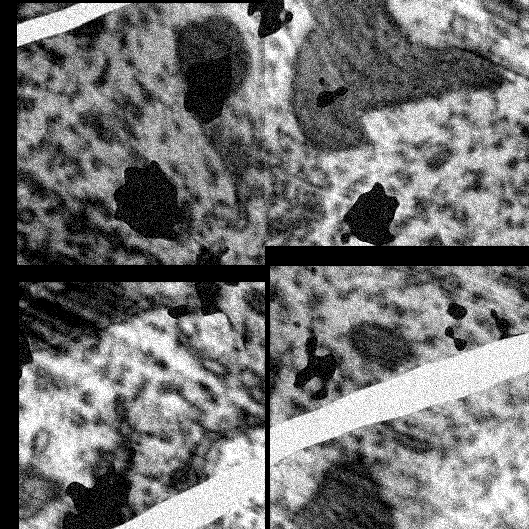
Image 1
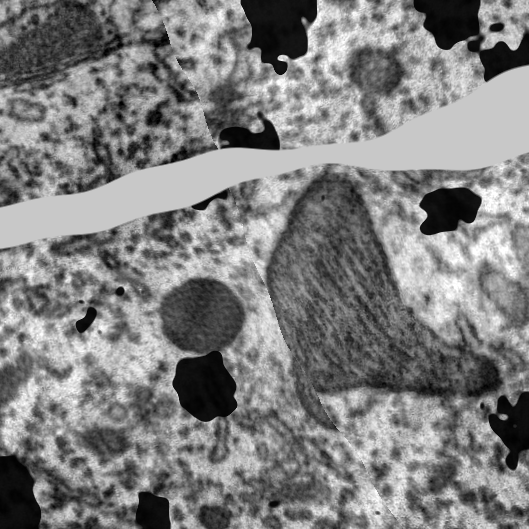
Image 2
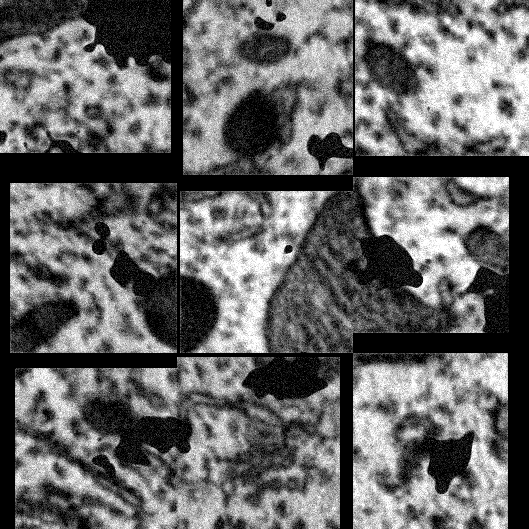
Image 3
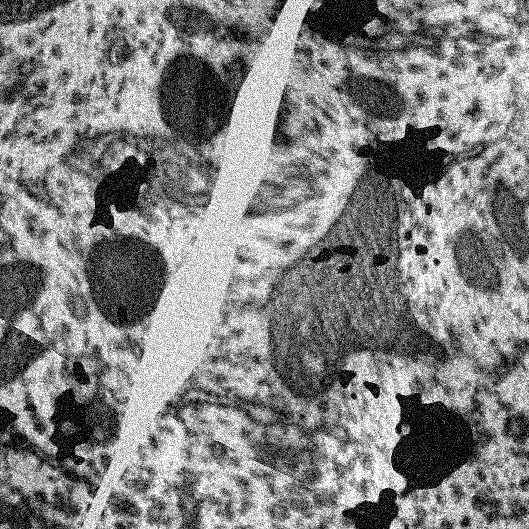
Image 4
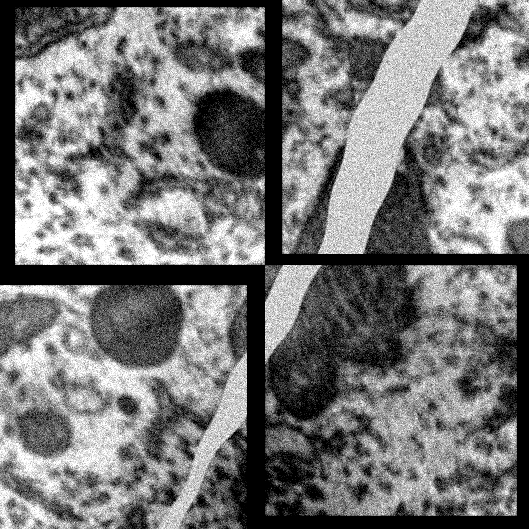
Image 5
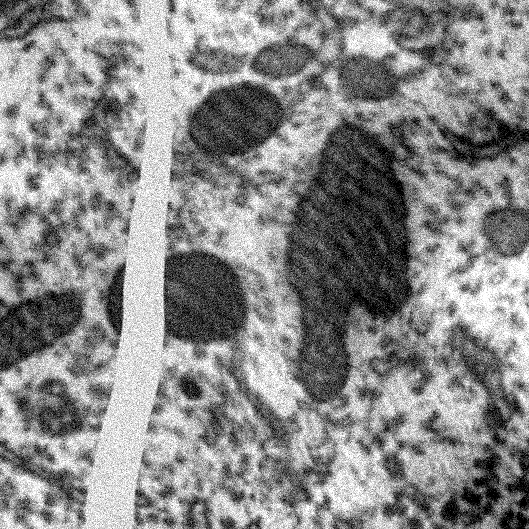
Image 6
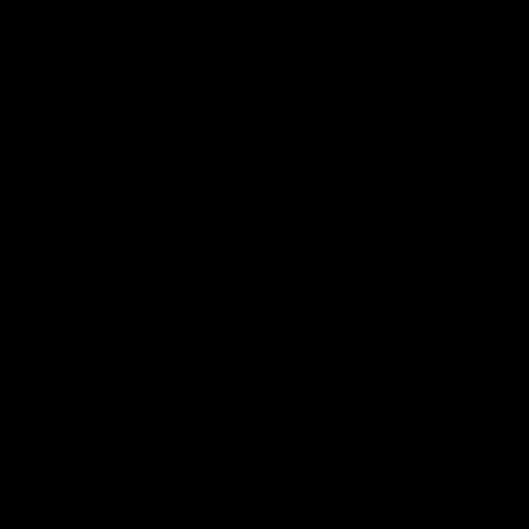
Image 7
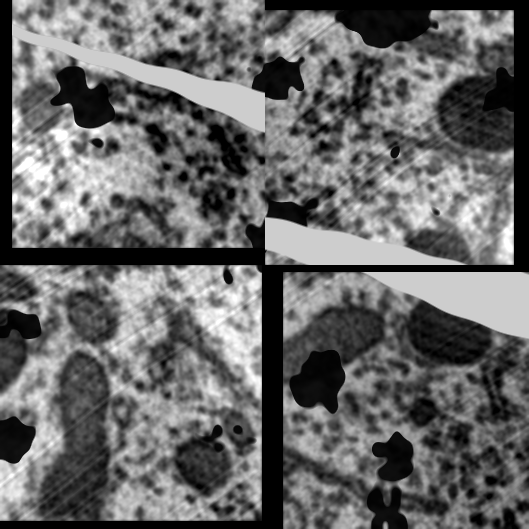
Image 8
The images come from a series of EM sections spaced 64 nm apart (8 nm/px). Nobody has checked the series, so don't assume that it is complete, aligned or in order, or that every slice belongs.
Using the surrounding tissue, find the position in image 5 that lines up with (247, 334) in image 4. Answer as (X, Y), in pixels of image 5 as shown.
(212, 364)

